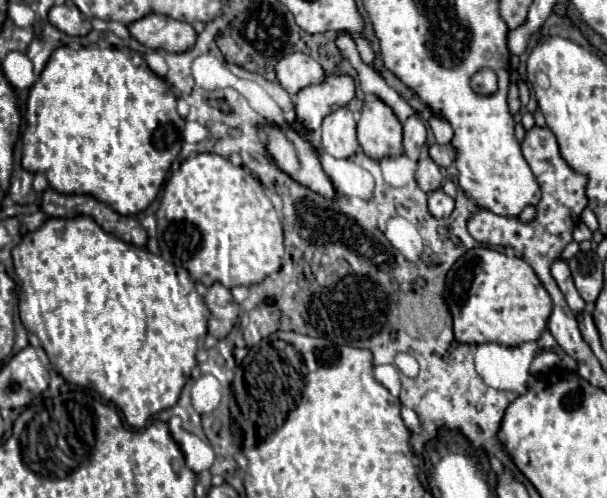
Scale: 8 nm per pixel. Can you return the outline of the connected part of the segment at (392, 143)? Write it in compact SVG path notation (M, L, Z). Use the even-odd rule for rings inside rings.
M368 99L358 121L358 143L362 151L380 161L388 155L402 155L402 125L392 109L380 99Z

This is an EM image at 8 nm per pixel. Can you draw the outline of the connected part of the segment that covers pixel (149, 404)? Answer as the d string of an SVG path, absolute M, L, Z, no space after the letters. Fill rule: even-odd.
M80 215L74 219L68 219L64 225L64 219L48 219L40 229L28 233L22 237L22 243L18 247L12 249L12 259L14 259L14 267L16 267L16 275L22 281L22 297L20 297L20 319L22 325L26 327L28 333L34 333L46 352L52 367L58 372L68 383L74 385L82 385L88 387L90 383L94 383L94 389L108 401L112 401L126 417L126 421L132 427L144 427L144 423L168 409L174 407L180 391L184 387L184 383L190 377L190 371L196 367L196 351L202 345L202 339L206 337L206 323L208 323L208 309L202 301L202 297L198 295L195 289L195 283L190 278L189 273L183 267L176 268L172 263L164 261L161 256L152 255L146 247L136 247L136 245L128 245L120 239L116 239L114 235L104 233L92 217Z

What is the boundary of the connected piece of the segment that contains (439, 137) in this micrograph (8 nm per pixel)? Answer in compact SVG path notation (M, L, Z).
M432 116L428 122L433 131L436 143L445 145L451 142L454 132L451 125L445 119Z

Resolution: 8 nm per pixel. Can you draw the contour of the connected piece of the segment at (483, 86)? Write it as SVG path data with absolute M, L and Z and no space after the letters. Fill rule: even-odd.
M492 69L476 71L476 75L472 75L472 79L470 79L470 87L478 95L492 95L492 93L496 93L496 87L498 87L496 73Z

